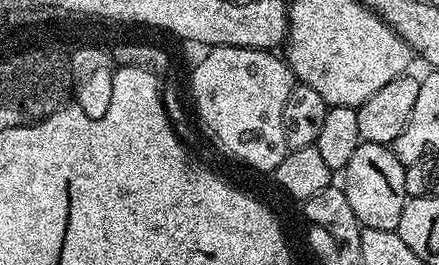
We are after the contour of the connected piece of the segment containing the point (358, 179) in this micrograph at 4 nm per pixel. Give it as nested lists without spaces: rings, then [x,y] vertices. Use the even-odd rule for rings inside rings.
[[[361,142],[358,150],[354,150],[350,162],[342,169],[342,187],[361,229],[396,231],[404,204],[409,200],[406,194],[405,167],[402,162],[398,162],[398,158],[387,144]]]

